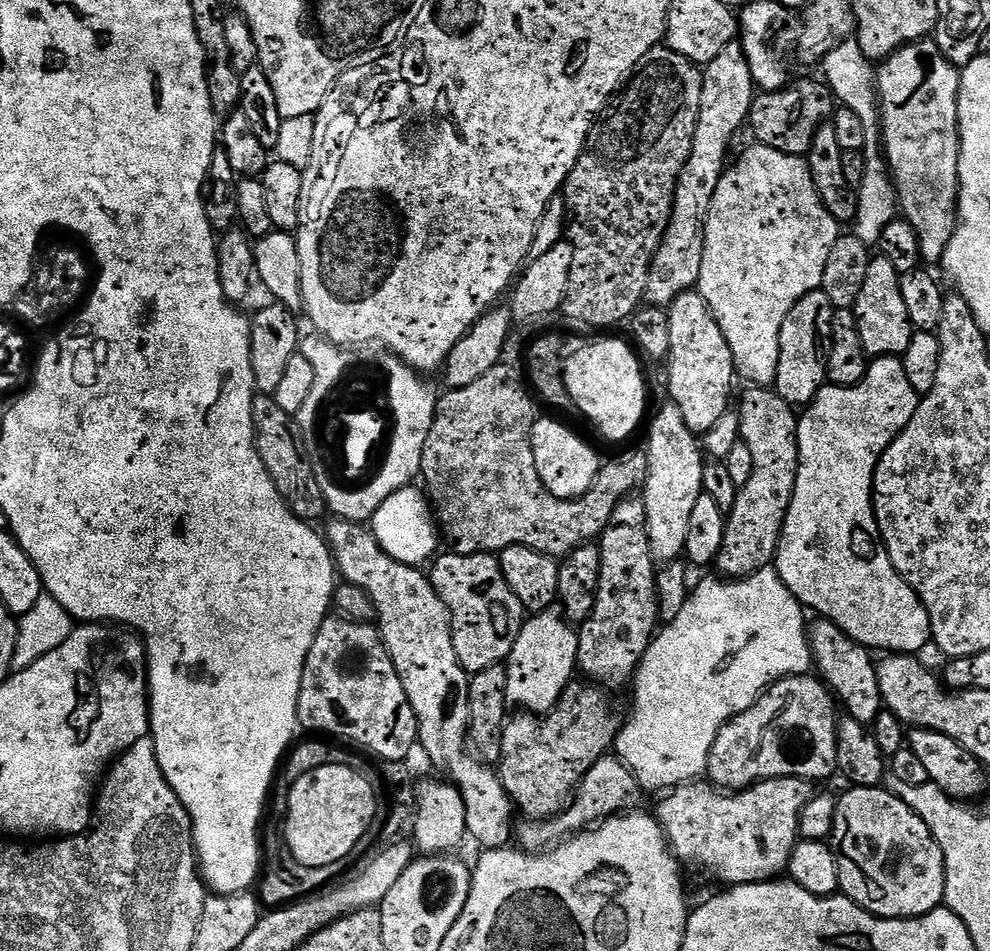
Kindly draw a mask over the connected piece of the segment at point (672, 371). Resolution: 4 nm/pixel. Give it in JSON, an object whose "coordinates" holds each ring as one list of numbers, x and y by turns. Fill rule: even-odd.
{"coordinates":[[699,291,683,292,667,305,670,318,670,354,666,361,668,367,668,392,671,403,682,410,686,426,697,434,703,434,730,410,732,400,732,380,736,376,736,367,722,338,722,330,710,310,710,306,701,298]]}

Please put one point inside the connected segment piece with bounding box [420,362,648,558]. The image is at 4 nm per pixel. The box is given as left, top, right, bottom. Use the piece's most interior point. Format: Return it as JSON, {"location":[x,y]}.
{"location":[478,465]}

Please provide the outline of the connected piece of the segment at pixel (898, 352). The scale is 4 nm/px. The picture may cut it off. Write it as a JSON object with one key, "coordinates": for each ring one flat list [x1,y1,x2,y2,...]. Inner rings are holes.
{"coordinates":[[873,255,870,266,866,269,866,282,862,286,862,294,858,294,858,302,854,309,856,329,862,338,862,346,869,358,903,357,904,351,913,347,914,329,906,314,906,302,902,302,900,277,901,274,885,256]]}

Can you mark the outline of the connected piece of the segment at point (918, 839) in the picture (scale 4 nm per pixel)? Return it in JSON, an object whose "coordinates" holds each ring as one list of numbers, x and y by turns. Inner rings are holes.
{"coordinates":[[852,786,847,790,849,792,836,801,834,830,830,837,838,862,840,892,873,916,882,916,885,920,925,916,941,907,944,904,944,855,926,822,922,822,922,818,918,818,918,814,914,814,914,810,887,787]]}

